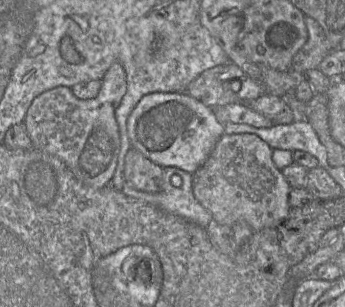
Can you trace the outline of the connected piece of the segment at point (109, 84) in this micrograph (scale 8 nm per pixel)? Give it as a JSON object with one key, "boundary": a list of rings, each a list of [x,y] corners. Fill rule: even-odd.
{"boundary":[[[114,62],[101,79],[98,95],[92,99],[79,99],[71,88],[58,86],[34,98],[24,119],[25,127],[32,140],[33,148],[59,158],[84,185],[100,189],[110,185],[120,151],[120,133],[115,111],[127,91],[127,79],[123,66]]]}

